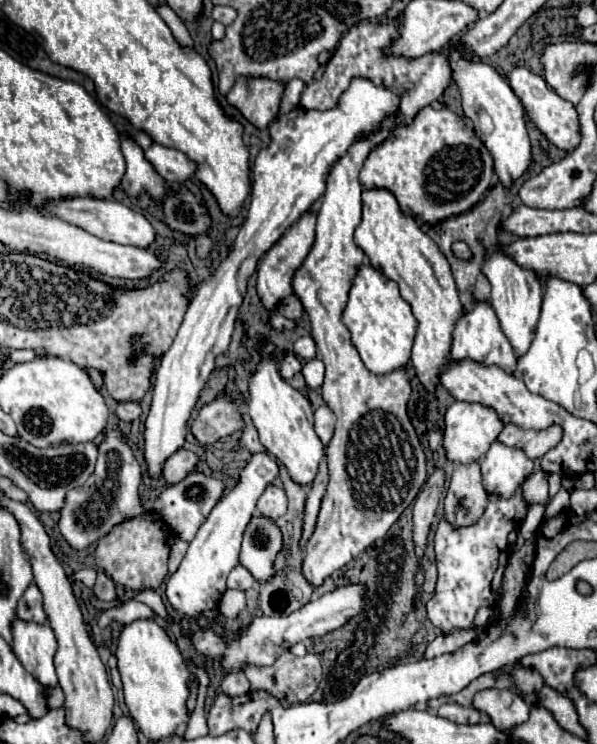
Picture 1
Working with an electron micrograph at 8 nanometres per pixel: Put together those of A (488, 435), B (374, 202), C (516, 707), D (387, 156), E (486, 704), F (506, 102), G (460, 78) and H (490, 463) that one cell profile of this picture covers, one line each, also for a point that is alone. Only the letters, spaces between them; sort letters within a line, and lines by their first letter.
A
B
C E
D
F G
H

